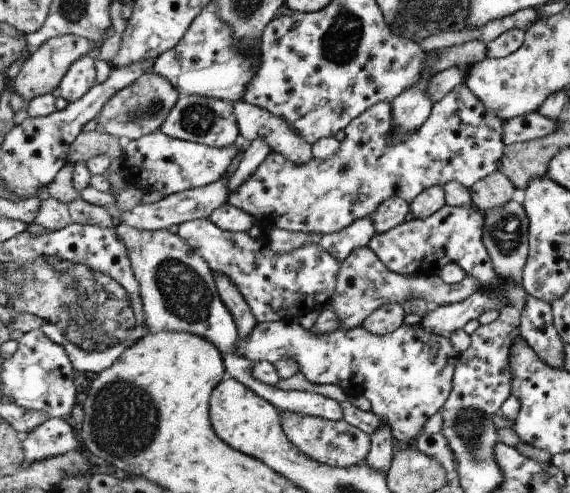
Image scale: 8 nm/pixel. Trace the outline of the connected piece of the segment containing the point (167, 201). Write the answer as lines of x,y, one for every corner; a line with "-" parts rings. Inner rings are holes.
242,153
238,154
237,161
231,166
228,174
213,184
186,190
179,194
172,194
159,202
142,204
136,206
134,210
126,210
126,212
118,208
118,198
114,191
98,191
96,188
89,187
80,194
80,197
91,204
106,208
117,224
126,224
126,226
132,226
136,228
136,230
142,230
144,232
167,229
174,225
180,226
188,221
204,218
211,219
214,210
217,210
229,200
228,192
230,192
230,190
228,190
228,184
230,184
230,174
234,174
234,172
238,170
238,164
240,164
240,162
242,162

